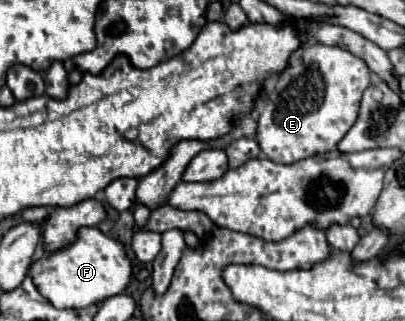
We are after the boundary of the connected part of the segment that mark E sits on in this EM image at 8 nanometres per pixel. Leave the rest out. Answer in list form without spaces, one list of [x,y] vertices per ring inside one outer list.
[[[301,42],[291,54],[287,68],[279,74],[275,90],[259,116],[257,142],[263,154],[277,164],[293,164],[301,158],[335,150],[359,114],[371,70],[359,56],[319,42]]]

